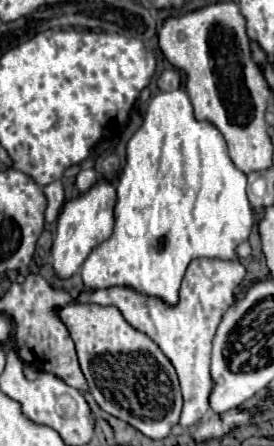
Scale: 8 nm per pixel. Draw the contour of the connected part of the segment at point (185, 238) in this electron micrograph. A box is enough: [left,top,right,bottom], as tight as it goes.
[82,88,254,306]

